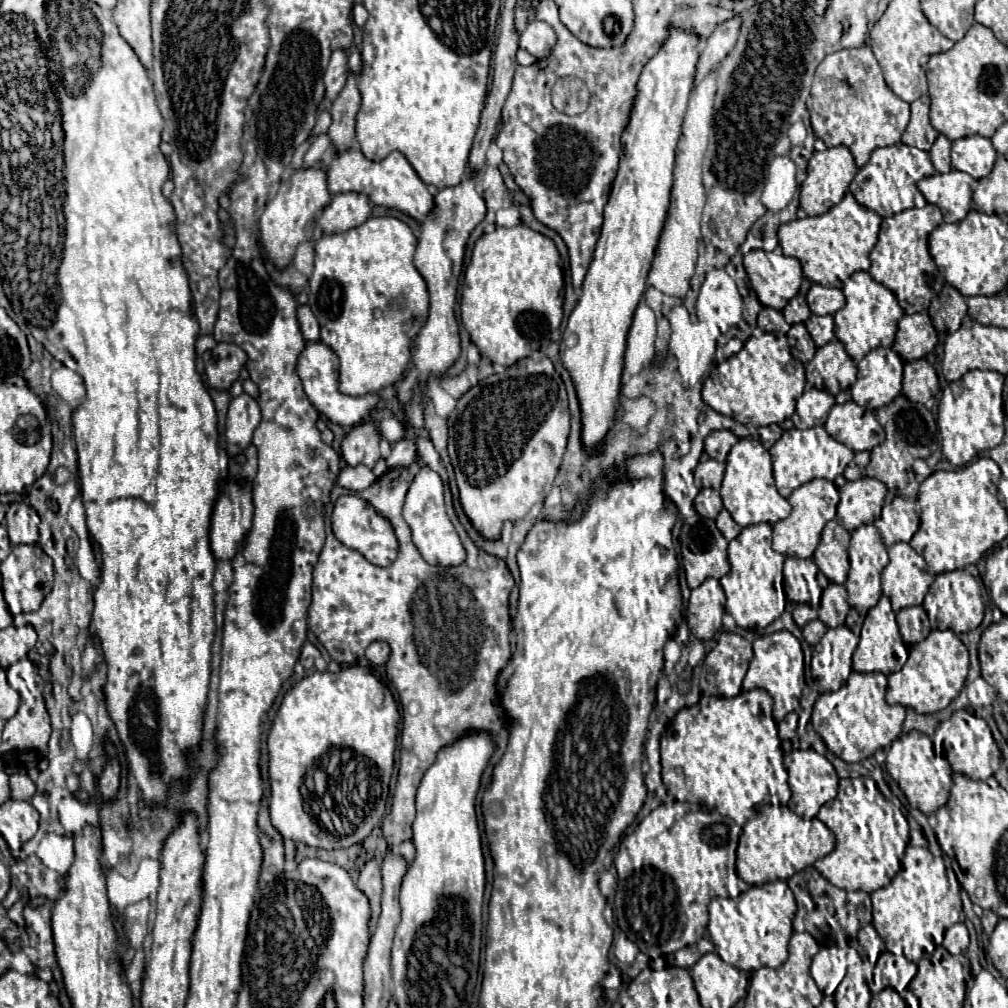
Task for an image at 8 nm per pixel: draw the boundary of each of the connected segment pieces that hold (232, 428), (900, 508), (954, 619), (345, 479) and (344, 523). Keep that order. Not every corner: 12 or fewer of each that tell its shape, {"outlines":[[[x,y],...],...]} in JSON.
{"outlines":[[[246,392],[232,398],[226,450],[238,456],[260,424],[258,402]],[[900,496],[874,522],[884,544],[910,542],[918,526],[918,504]],[[938,574],[924,598],[930,626],[974,630],[985,604],[980,578]],[[346,466],[338,484],[348,490],[364,490],[376,480],[370,468]],[[356,494],[338,498],[332,530],[376,566],[398,556],[390,522]]]}

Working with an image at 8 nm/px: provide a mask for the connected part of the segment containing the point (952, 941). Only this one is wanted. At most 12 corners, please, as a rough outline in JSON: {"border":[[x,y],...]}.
{"border":[[962,922],[946,930],[941,944],[950,954],[964,954],[968,930]]}

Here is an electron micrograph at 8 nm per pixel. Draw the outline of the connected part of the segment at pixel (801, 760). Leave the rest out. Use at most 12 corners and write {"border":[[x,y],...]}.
{"border":[[816,750],[784,758],[790,810],[814,818],[836,798],[834,766]]}

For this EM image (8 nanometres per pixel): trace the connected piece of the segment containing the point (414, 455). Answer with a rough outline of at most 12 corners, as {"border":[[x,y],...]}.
{"border":[[412,438],[392,444],[388,468],[412,466],[418,452]]}

